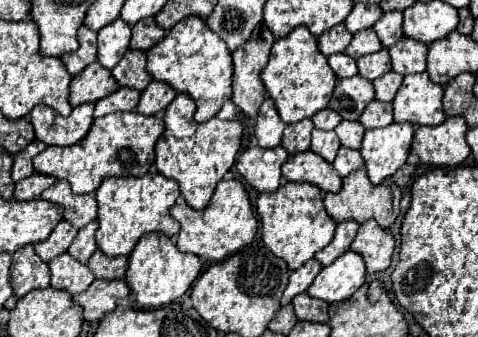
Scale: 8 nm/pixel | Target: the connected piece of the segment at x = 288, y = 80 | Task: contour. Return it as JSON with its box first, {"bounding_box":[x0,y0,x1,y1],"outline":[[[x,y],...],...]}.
{"bounding_box":[261,26,337,124],"outline":[[[299,26],[273,44],[269,62],[261,72],[261,80],[269,96],[275,100],[281,120],[285,124],[293,124],[303,118],[311,118],[315,112],[327,108],[337,84],[337,74],[321,54],[317,38],[307,30],[307,26]]]}

